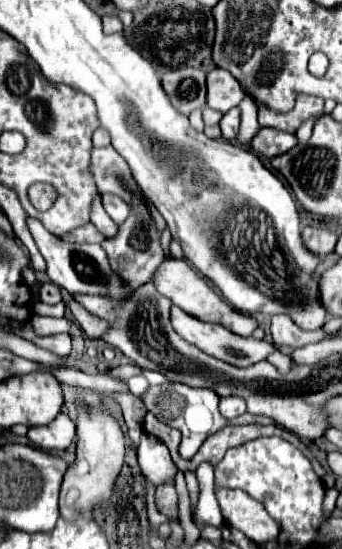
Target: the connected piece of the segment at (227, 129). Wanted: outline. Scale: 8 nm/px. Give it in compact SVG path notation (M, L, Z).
M231 109L223 115L221 119L221 133L223 133L223 139L227 141L235 141L237 139L237 133L239 133L239 109Z

